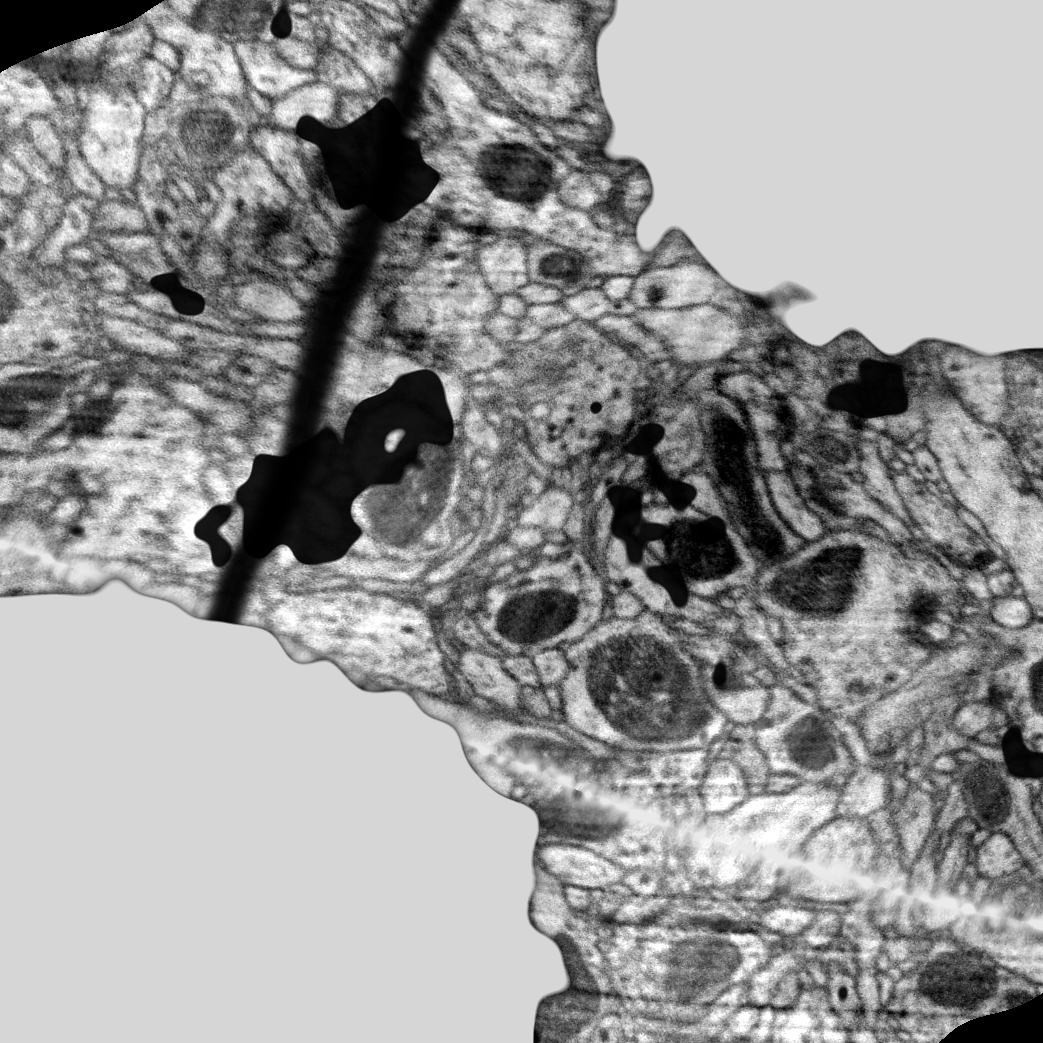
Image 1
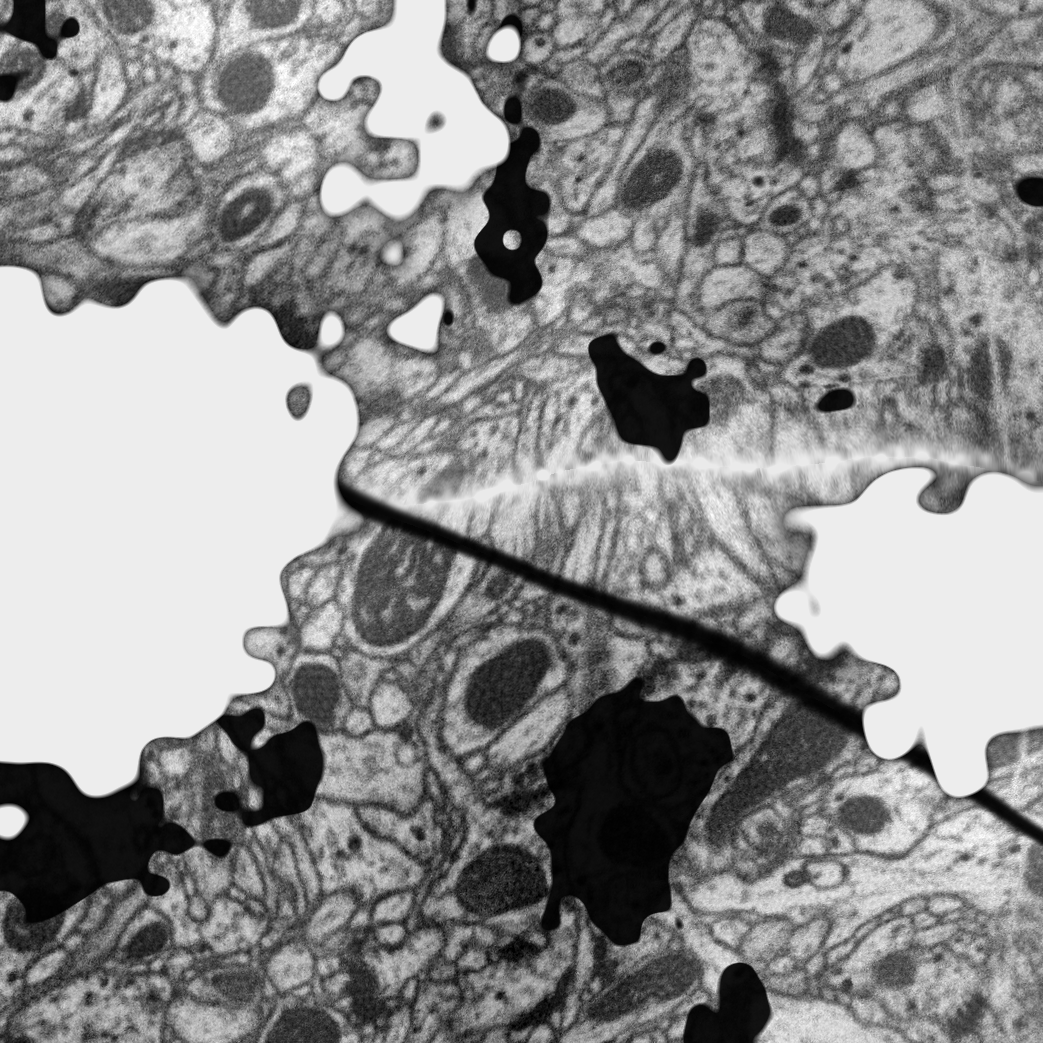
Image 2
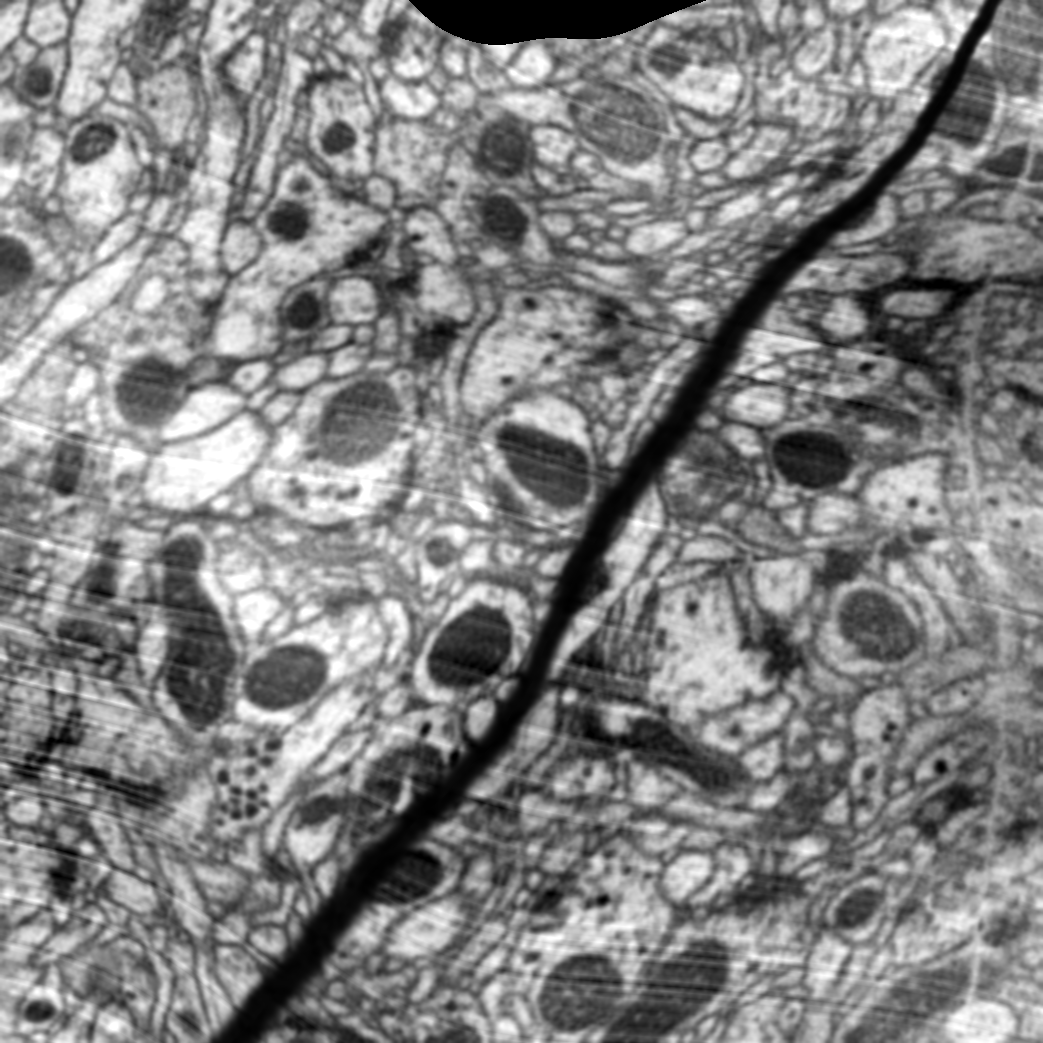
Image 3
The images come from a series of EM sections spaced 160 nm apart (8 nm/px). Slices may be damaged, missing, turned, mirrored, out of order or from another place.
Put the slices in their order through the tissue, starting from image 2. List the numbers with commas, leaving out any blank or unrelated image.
2, 1, 3

